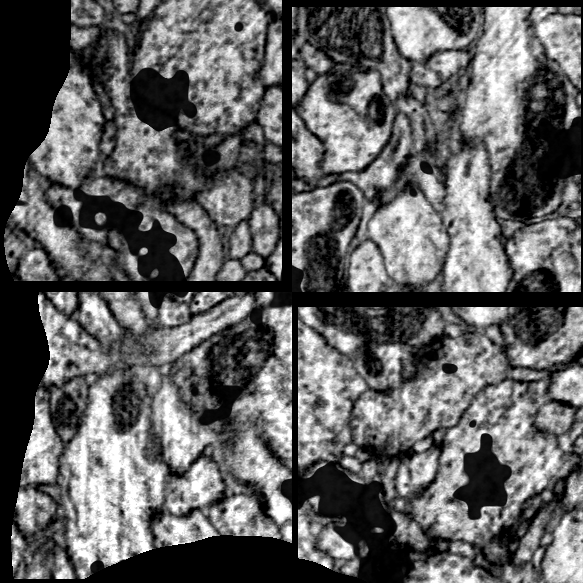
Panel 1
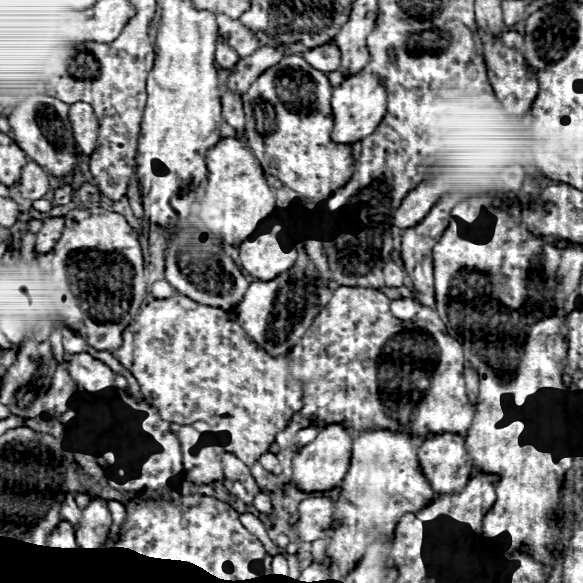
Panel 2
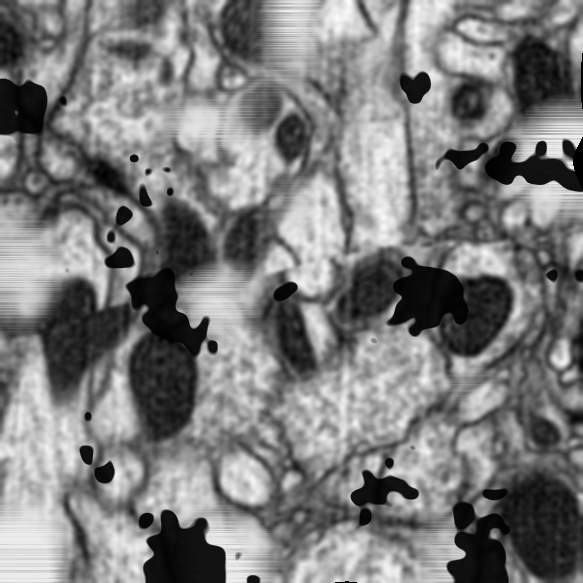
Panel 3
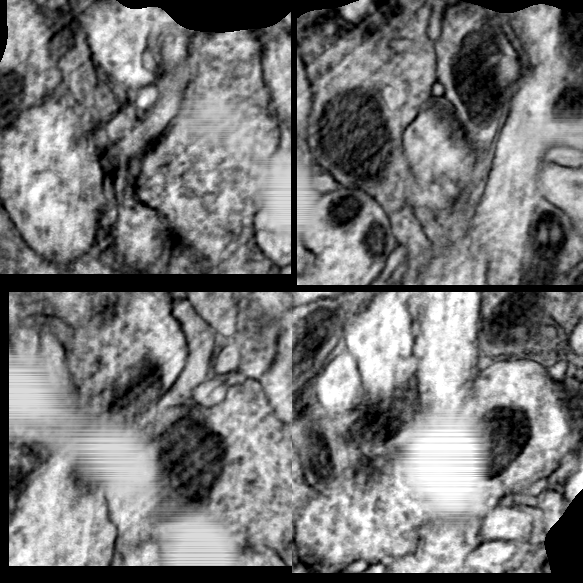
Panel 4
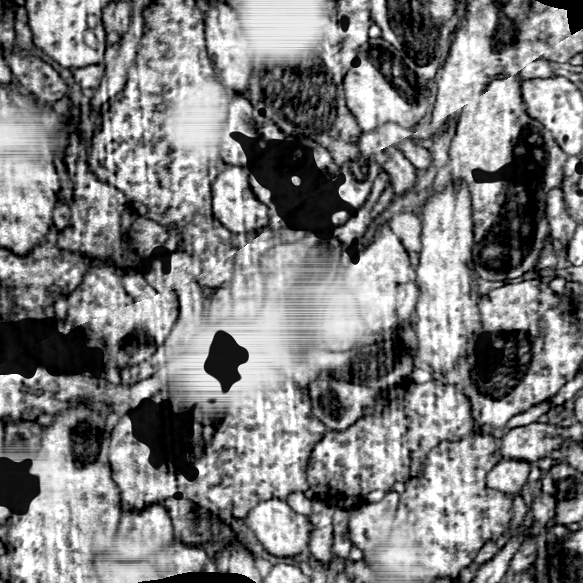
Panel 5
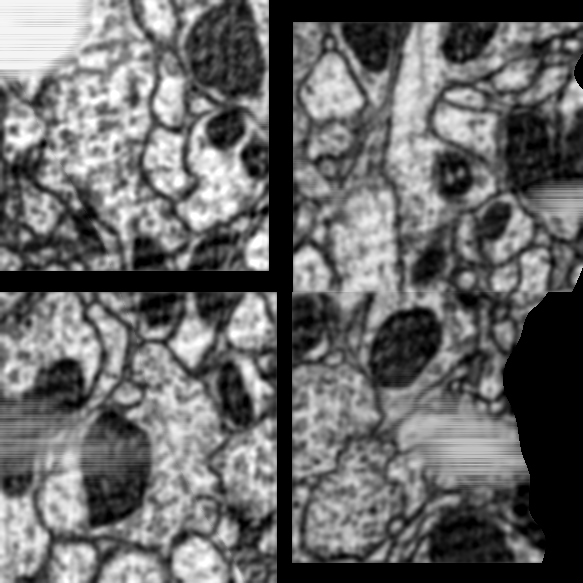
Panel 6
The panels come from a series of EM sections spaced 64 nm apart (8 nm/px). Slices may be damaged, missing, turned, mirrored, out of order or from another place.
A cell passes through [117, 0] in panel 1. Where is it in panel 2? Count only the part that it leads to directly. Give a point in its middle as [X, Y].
[512, 9]

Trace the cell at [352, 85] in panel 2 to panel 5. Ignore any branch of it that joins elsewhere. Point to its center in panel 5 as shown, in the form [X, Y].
[234, 204]

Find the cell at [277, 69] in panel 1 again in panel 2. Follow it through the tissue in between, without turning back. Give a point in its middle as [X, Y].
[354, 51]

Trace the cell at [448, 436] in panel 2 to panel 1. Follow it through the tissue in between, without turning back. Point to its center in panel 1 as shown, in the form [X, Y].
[202, 485]

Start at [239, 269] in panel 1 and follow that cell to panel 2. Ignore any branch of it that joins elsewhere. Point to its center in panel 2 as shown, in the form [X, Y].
[405, 309]

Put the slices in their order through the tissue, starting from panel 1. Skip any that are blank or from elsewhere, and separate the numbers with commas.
1, 5, 4, 6, 3, 2

